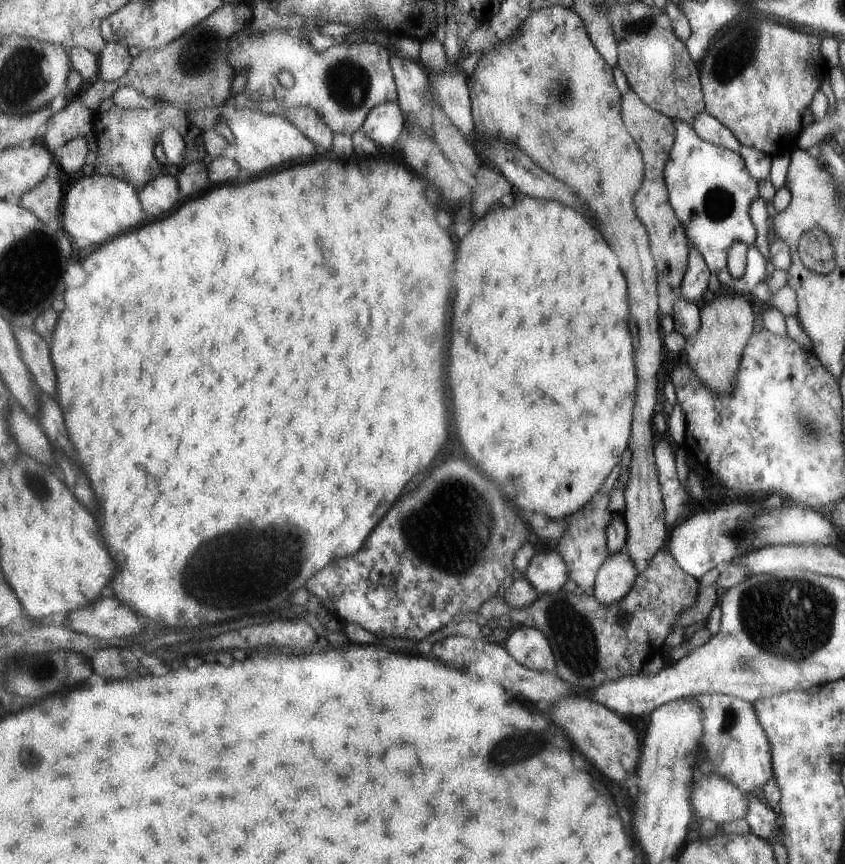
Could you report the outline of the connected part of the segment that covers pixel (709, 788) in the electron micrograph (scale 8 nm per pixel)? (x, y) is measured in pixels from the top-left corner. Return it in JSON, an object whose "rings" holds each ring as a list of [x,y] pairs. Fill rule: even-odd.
{"rings":[[[711,772],[693,784],[693,810],[701,822],[711,820],[721,826],[745,816],[747,796],[743,796],[743,792],[733,788],[733,784],[723,780],[719,774]]]}

